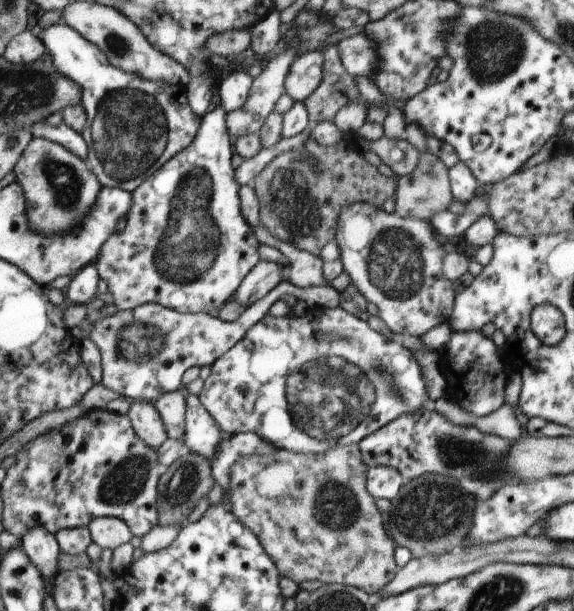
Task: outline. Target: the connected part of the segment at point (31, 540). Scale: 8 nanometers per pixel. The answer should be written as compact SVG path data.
M36 526L21 537L22 548L46 578L46 588L53 588L54 578L58 574L58 554L61 550L56 537L42 526Z

